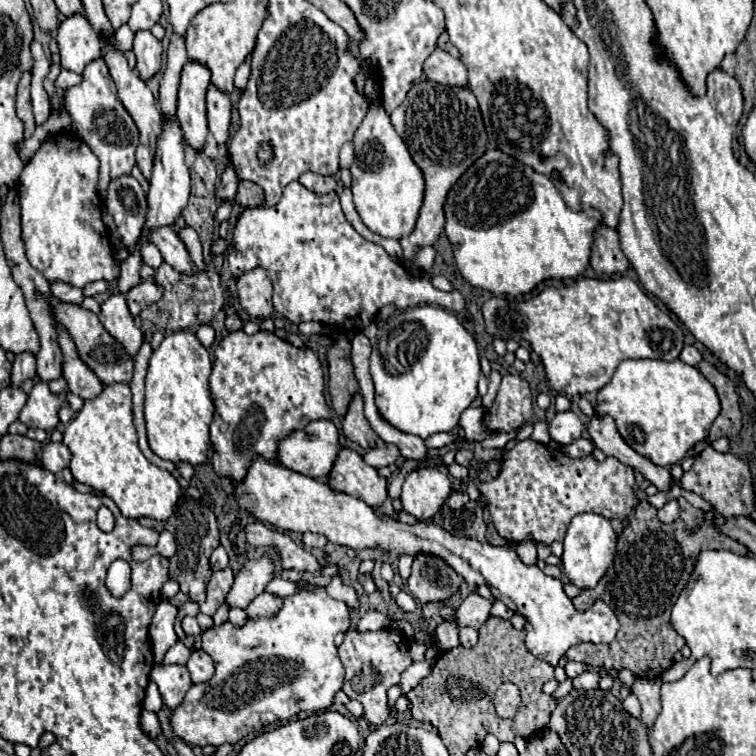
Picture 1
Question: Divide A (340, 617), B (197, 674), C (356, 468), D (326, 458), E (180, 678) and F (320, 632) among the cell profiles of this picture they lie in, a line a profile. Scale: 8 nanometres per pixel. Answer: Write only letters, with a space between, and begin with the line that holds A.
A F
B
C
D
E

